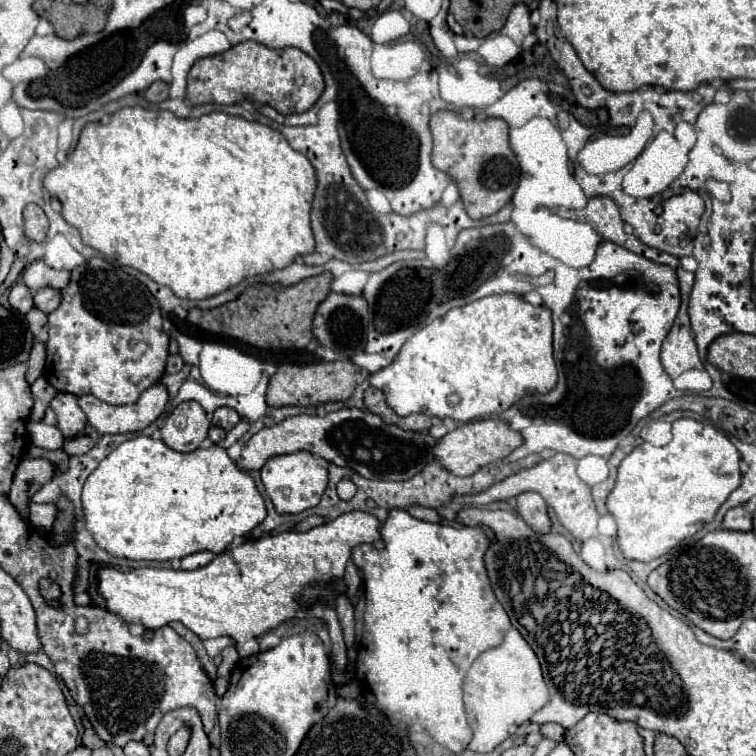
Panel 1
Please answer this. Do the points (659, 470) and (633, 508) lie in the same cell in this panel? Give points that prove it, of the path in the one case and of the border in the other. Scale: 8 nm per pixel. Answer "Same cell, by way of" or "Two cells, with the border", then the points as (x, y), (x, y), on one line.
Same cell, by way of (645, 498), (639, 506)

